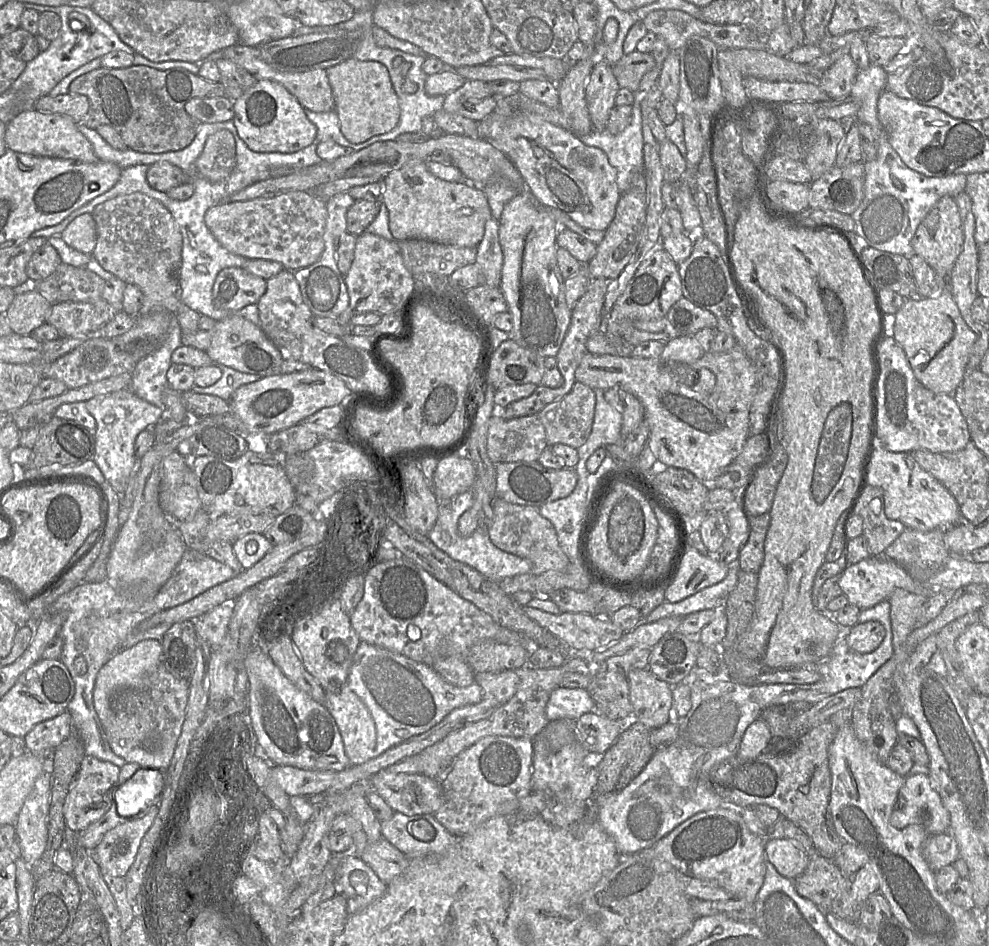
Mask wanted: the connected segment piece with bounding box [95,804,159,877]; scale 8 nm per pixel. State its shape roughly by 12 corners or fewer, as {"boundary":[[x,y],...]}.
{"boundary":[[158,812],[120,824],[95,848],[102,874],[125,877]]}

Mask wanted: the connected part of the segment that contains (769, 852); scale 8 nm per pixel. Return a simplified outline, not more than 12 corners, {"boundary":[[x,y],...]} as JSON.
{"boundary":[[785,837],[765,842],[765,858],[791,880],[810,860]]}

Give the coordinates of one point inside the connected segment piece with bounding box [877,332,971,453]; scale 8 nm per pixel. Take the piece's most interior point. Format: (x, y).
(910, 417)

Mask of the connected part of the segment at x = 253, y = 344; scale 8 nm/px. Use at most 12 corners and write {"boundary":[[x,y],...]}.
{"boundary":[[235,313],[217,321],[206,353],[260,377],[280,373],[279,349]]}

